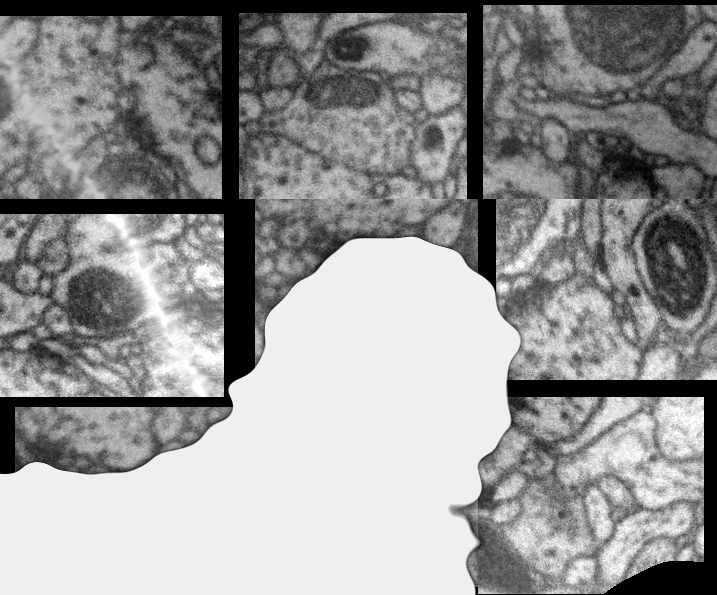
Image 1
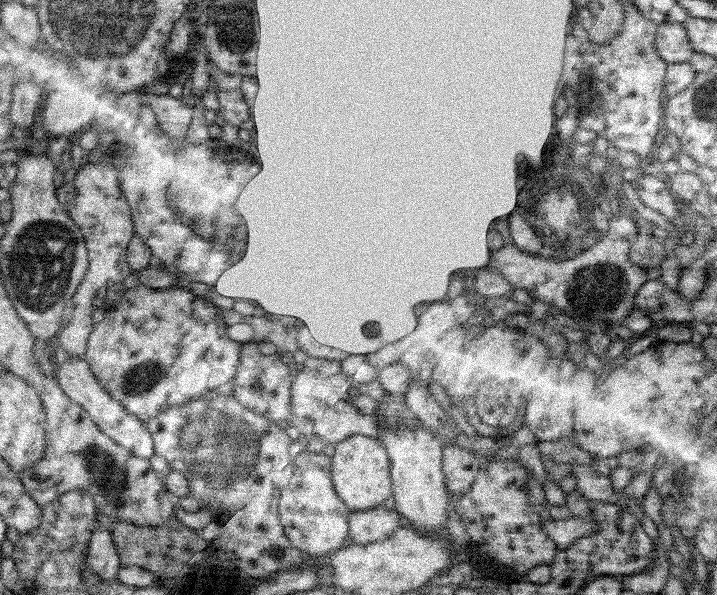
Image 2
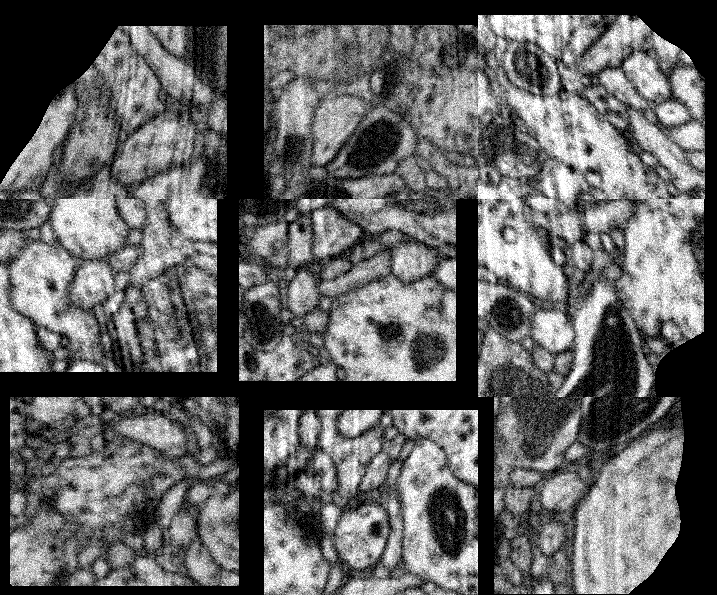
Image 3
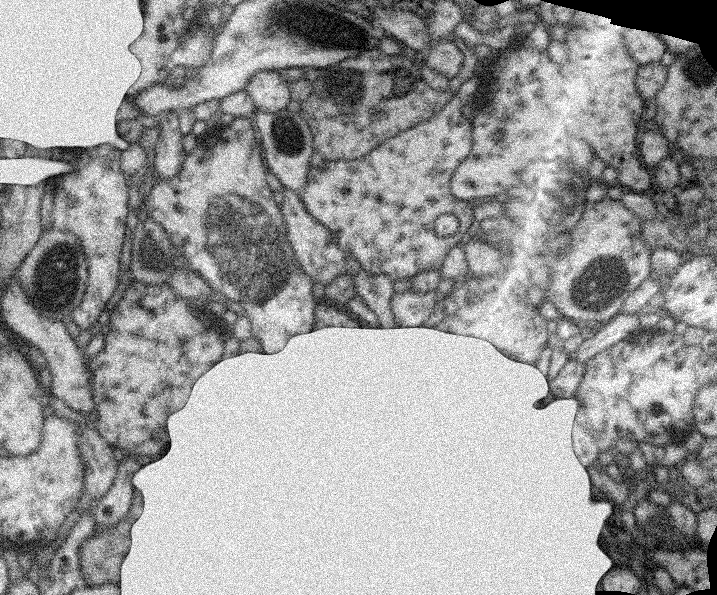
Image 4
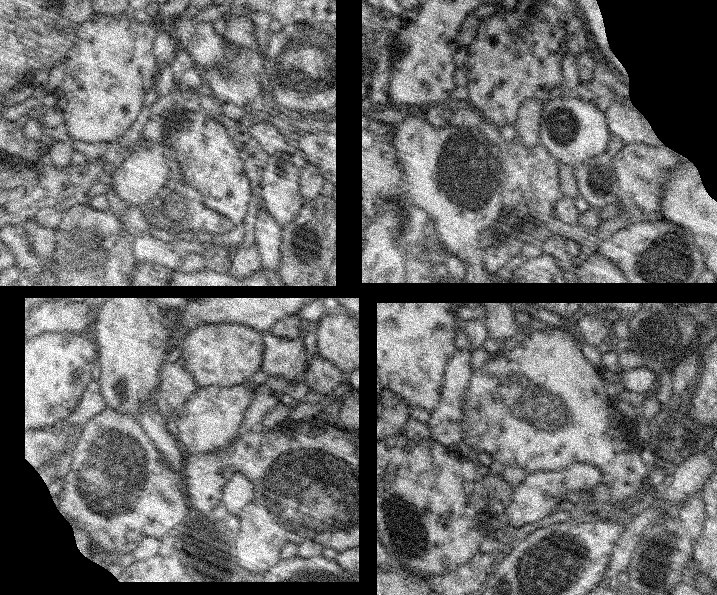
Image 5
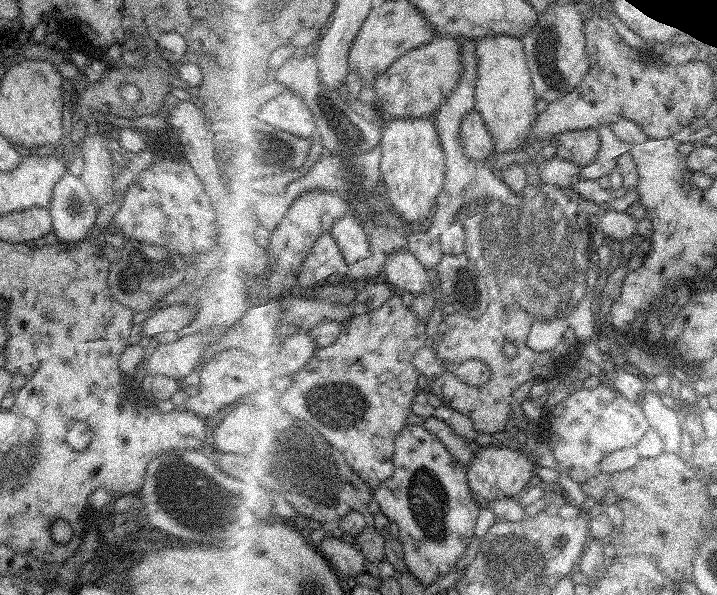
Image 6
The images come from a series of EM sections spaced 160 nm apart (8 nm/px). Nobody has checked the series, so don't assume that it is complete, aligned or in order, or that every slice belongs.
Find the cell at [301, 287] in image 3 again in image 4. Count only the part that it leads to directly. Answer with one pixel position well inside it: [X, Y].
[411, 310]

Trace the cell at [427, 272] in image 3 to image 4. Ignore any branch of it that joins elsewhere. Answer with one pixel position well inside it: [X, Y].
[319, 256]

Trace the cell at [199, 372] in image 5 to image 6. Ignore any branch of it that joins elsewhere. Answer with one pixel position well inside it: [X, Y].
[413, 164]

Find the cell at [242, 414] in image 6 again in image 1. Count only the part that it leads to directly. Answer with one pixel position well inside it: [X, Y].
[439, 93]

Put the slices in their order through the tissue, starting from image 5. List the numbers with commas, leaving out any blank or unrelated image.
5, 2, 1, 4, 3, 6

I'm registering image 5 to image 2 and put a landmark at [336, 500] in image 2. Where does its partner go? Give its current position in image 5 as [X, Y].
[219, 390]

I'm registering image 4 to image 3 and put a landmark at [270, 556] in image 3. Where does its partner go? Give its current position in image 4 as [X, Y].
[604, 262]

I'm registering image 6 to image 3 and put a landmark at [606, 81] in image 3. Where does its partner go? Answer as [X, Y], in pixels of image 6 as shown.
[7, 246]

